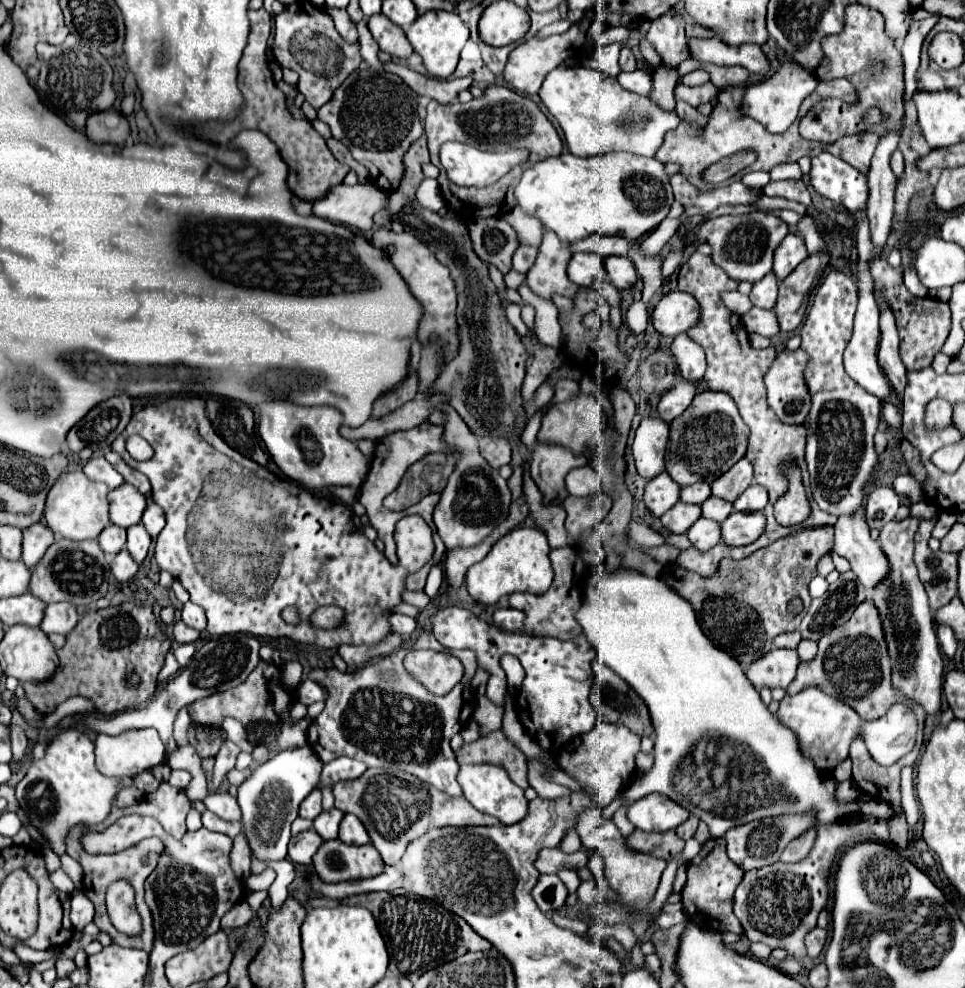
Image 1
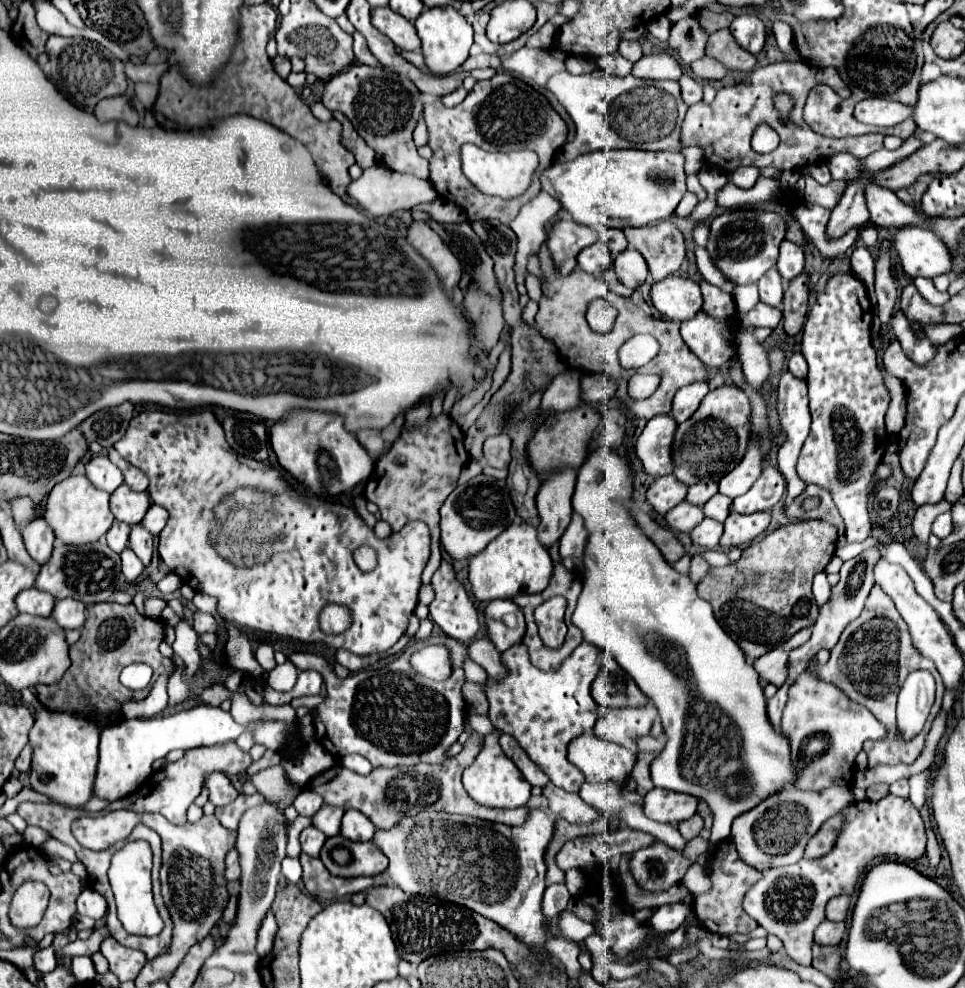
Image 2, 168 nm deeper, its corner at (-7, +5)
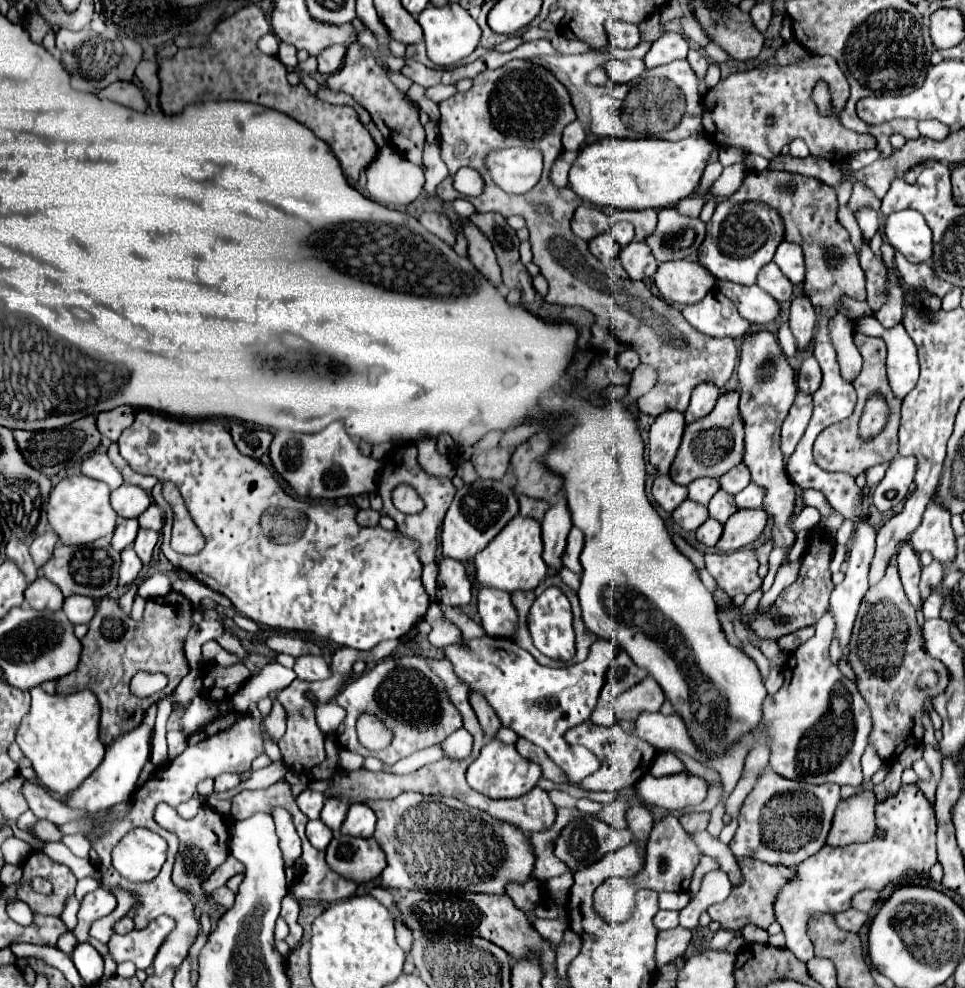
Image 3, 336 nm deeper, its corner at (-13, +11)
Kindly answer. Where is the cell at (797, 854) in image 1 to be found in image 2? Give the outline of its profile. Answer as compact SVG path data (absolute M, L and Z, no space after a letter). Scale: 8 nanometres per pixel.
M842 812L828 818L822 824L822 828L810 838L810 842L806 846L806 852L804 852L804 858L820 858L820 856L828 854L834 848L834 842L840 834L842 824L844 824L844 814Z

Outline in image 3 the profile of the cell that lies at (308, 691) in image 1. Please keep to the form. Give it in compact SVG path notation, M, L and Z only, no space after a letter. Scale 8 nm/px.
M300 656L296 660L296 676L298 680L306 682L316 682L316 680L326 680L330 678L330 666L322 656Z

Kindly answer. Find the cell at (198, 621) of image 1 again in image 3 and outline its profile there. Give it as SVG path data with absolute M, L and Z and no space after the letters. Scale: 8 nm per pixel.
M204 618L192 632L188 632L186 636L186 644L184 644L184 650L186 650L186 658L188 658L188 664L192 668L198 668L198 658L200 658L200 646L208 640L216 640L220 634L224 632L222 624L214 618Z

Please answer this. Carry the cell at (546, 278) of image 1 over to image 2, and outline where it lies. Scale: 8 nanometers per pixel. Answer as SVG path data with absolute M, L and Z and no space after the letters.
M568 216L560 220L548 238L548 246L558 270L562 274L570 274L576 266L576 256L580 254L580 250L594 244L596 240L598 232L594 228L582 226Z

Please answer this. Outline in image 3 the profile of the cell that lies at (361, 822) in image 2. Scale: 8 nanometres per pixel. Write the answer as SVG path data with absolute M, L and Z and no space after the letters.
M350 804L348 816L342 824L342 834L370 838L376 828L376 814L366 804Z

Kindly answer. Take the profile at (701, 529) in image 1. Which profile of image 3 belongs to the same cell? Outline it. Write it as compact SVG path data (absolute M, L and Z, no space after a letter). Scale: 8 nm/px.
M708 518L698 530L696 530L696 538L702 542L702 544L706 544L706 546L716 546L716 542L720 540L720 536L722 536L722 524L718 522L718 520L714 520L714 518Z

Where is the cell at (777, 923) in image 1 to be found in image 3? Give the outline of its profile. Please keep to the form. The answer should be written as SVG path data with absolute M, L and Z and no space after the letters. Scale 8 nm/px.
M902 786L898 794L876 804L876 834L870 842L848 844L840 848L824 846L820 852L798 864L796 876L786 882L774 900L776 922L786 936L786 948L808 962L814 948L808 938L808 922L816 914L834 914L850 908L856 892L870 888L882 890L886 884L898 884L908 872L926 874L936 862L936 818L934 810L918 786Z

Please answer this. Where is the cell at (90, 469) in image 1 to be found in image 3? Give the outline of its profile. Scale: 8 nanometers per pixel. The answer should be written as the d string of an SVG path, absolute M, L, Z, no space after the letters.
M96 452L82 462L82 474L88 476L88 478L106 482L112 490L116 490L124 482L122 474L118 472L118 468L114 468L108 454L102 454L102 452Z

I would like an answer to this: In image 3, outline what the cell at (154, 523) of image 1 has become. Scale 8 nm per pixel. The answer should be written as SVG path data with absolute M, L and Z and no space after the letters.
M150 504L150 508L144 514L140 514L138 522L140 522L140 528L150 528L160 532L164 526L164 512L158 504Z

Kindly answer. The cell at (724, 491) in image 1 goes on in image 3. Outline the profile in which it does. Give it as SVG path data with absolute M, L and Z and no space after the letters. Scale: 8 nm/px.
M738 464L720 478L720 488L730 494L738 494L748 484L750 484L750 470L746 468L746 464Z

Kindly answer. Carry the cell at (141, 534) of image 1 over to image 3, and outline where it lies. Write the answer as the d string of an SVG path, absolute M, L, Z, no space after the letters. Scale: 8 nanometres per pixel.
M142 528L138 530L138 536L134 540L134 550L144 564L148 564L152 560L152 550L154 550L156 542L158 542L158 532L142 530Z

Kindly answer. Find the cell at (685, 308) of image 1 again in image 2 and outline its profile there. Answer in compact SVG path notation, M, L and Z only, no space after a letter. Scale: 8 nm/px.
M668 276L652 284L650 298L654 308L662 316L676 322L694 318L696 312L702 308L700 284L682 276Z

